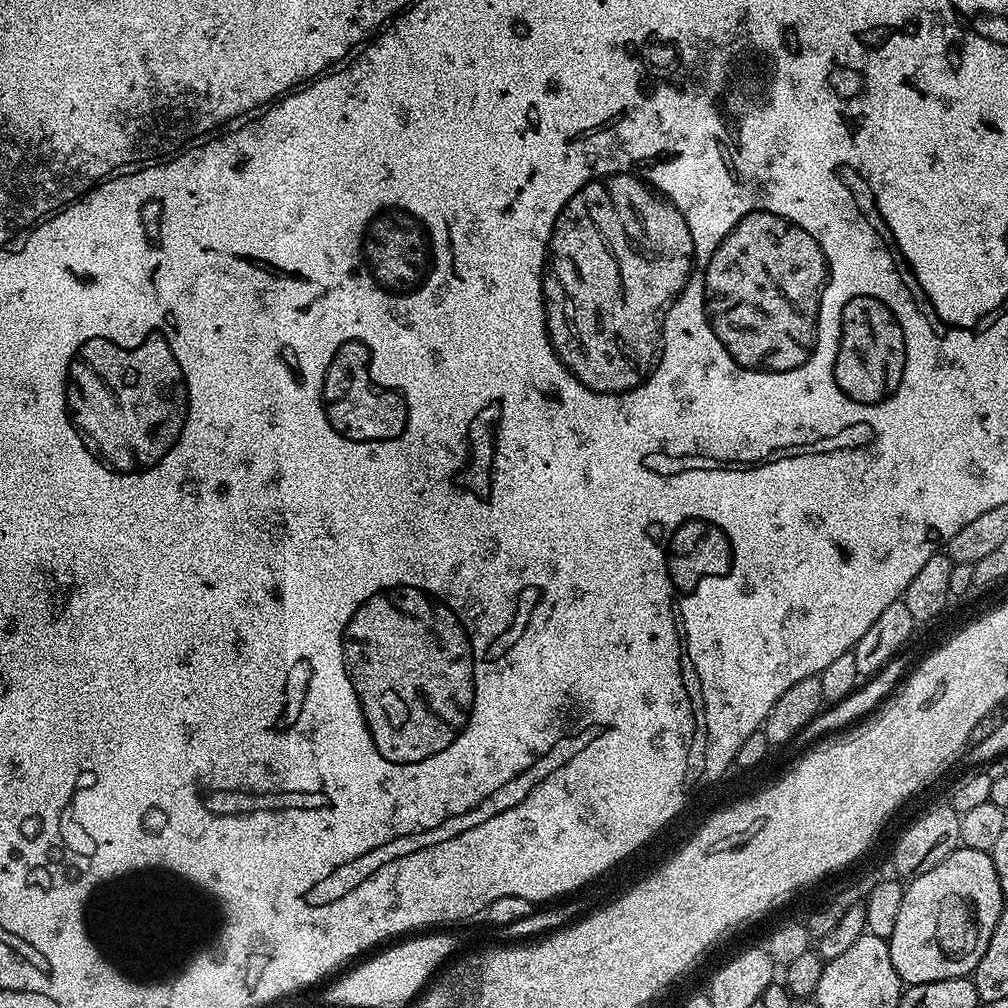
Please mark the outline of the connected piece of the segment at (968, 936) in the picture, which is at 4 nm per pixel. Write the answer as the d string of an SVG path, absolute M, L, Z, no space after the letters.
M961 846L954 849L946 858L942 858L942 862L934 866L934 870L926 870L926 874L911 877L904 889L894 932L887 939L890 958L894 962L894 970L898 970L901 981L911 986L953 980L959 976L971 977L978 962L982 962L982 954L986 954L986 946L990 946L994 926L998 926L998 918L1004 907L1006 898L1002 894L1002 886L998 886L994 862L991 855L982 850Z

